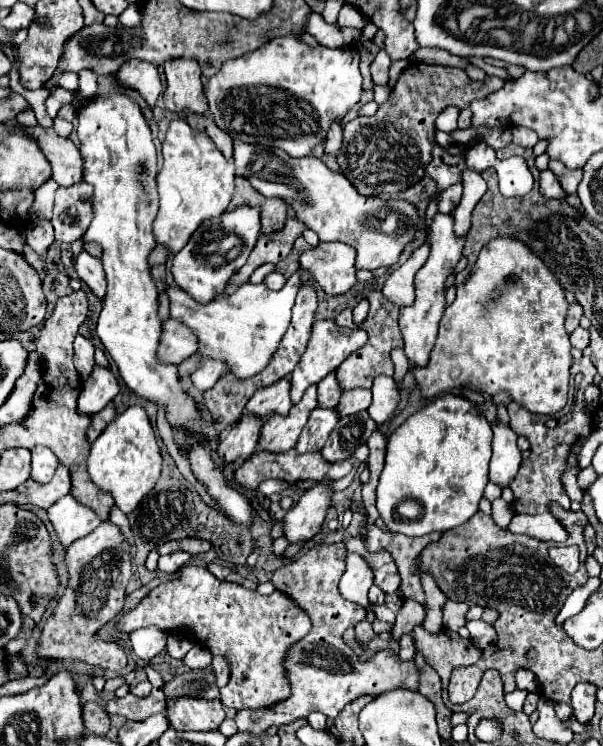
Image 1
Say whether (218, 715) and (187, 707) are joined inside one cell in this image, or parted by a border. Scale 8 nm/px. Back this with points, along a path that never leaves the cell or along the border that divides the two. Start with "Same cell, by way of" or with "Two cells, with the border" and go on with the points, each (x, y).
Same cell, by way of (190, 711)

